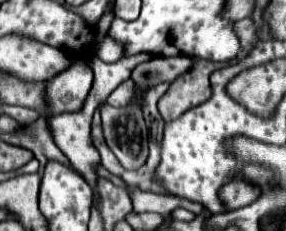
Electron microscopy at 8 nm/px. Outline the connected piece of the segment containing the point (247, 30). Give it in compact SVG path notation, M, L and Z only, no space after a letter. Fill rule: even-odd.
M241 19L241 21L235 21L233 29L237 31L237 37L239 41L243 43L243 57L253 49L253 43L257 41L257 35L255 35L255 25L251 19Z

